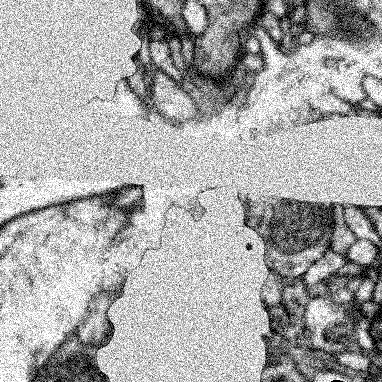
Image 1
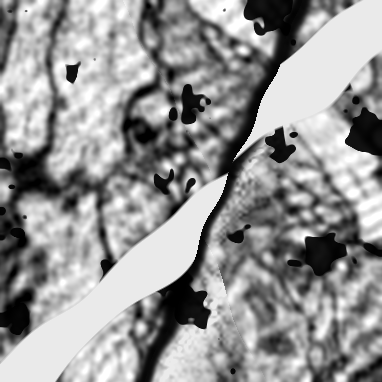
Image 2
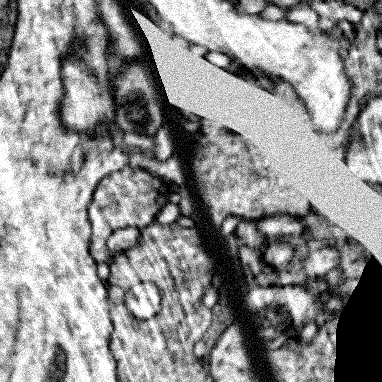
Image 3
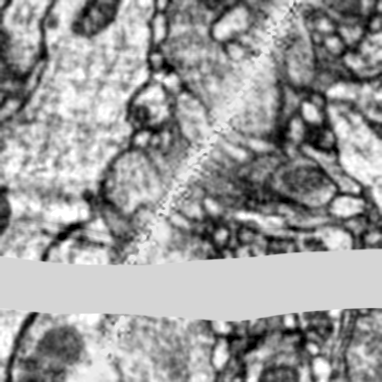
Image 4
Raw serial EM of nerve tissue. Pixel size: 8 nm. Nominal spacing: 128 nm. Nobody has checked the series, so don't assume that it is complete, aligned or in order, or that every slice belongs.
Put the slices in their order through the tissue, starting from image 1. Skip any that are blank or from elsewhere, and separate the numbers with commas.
1, 4, 2, 3

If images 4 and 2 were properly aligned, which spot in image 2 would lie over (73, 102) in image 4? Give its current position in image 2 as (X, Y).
(81, 128)

